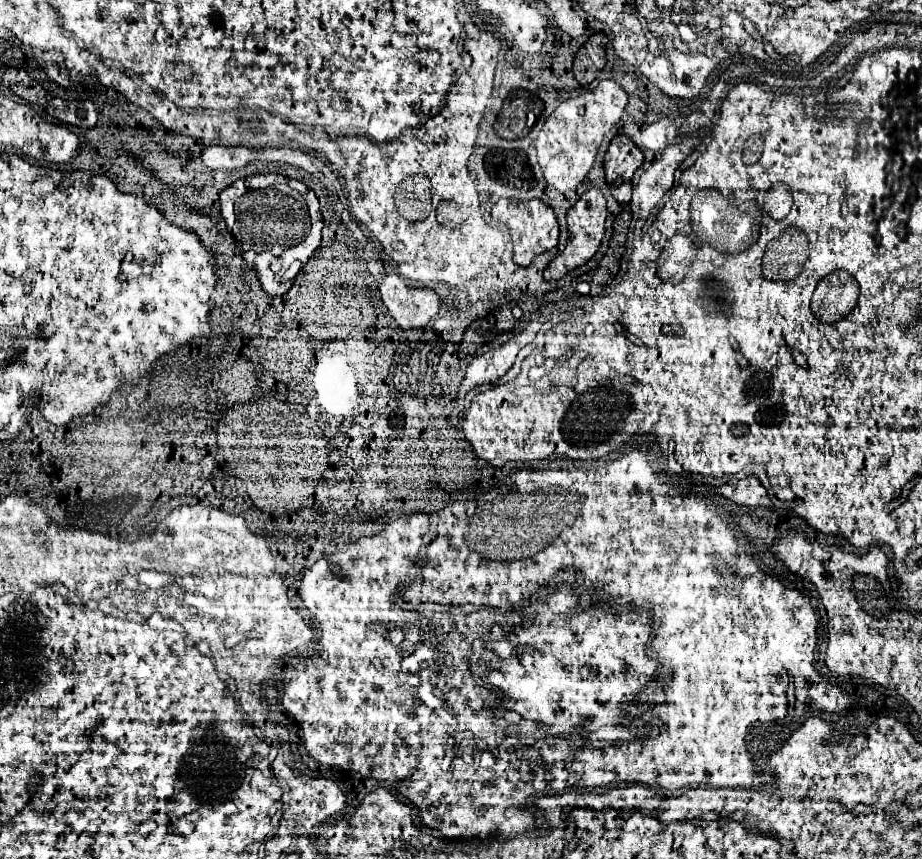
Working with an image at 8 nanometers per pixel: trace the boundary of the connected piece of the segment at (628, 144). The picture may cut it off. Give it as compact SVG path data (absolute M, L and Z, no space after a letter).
M617 135L605 153L603 169L611 195L619 203L631 199L631 177L641 165L643 153L637 149L637 145L629 137Z

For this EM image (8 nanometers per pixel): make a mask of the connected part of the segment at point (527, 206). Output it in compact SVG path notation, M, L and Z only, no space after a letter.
M501 199L501 201L495 203L495 207L491 207L491 221L495 223L495 229L503 229L503 231L507 229L508 231L507 227L509 227L511 241L513 241L513 247L515 247L513 261L517 265L523 265L525 267L525 265L531 263L533 257L541 255L543 251L549 251L549 249L557 247L557 237L559 237L557 217L555 217L553 209L549 205L545 205L543 201L539 201L539 199L531 199L527 203L511 201L511 199Z

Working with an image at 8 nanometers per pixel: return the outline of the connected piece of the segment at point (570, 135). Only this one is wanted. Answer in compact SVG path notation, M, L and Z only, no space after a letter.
M601 81L597 89L559 103L559 107L545 121L535 141L539 165L549 185L565 193L575 189L587 177L595 161L595 153L603 141L603 135L621 119L625 105L627 93L621 89L621 85L613 81Z

